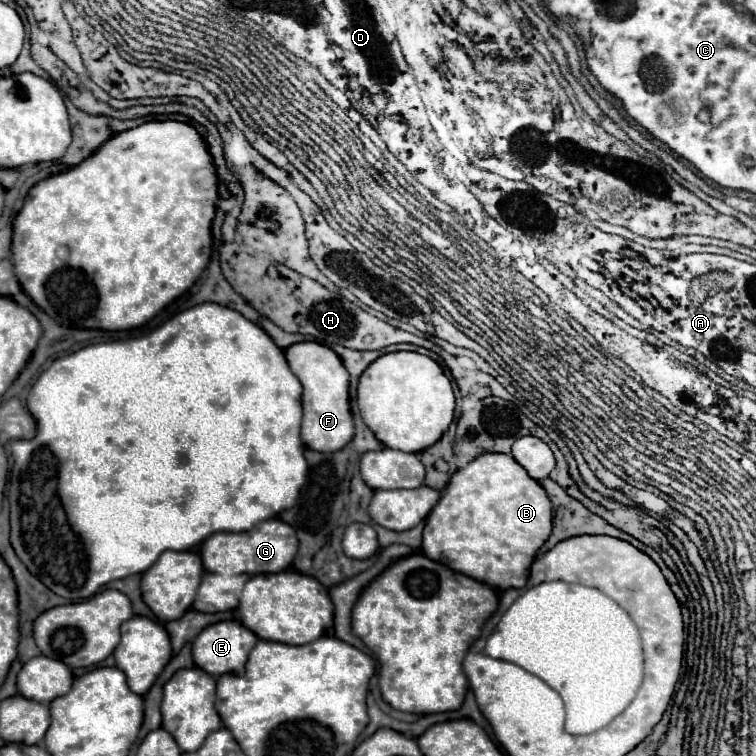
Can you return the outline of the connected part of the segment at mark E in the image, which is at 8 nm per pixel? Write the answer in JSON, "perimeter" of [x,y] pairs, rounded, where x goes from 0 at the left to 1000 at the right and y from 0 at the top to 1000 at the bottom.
{"perimeter":[[[291,821],[275,827],[254,851],[257,877],[278,893],[323,888],[323,877],[339,840],[315,821]]]}

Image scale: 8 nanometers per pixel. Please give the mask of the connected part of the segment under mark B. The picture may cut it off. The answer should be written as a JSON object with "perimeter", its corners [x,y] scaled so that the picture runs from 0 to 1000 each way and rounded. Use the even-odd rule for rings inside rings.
{"perimeter":[[[640,599],[598,628],[595,639],[585,649],[582,663],[563,684],[558,726],[569,739],[577,739],[614,761],[624,761],[624,766],[635,766],[653,779],[693,779],[706,734],[720,721],[728,702],[730,665],[720,644],[709,634],[704,634],[693,623],[693,618],[688,618],[688,612],[677,607],[677,602]]]}

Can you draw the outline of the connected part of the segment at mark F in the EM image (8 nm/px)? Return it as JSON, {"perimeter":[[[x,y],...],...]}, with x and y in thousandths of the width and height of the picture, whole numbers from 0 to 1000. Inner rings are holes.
{"perimeter":[[[418,451],[389,454],[376,462],[378,478],[386,493],[399,507],[399,583],[415,597],[447,597],[468,578],[468,560],[463,549],[463,525],[460,525],[460,491],[455,488],[450,472],[431,456]]]}

